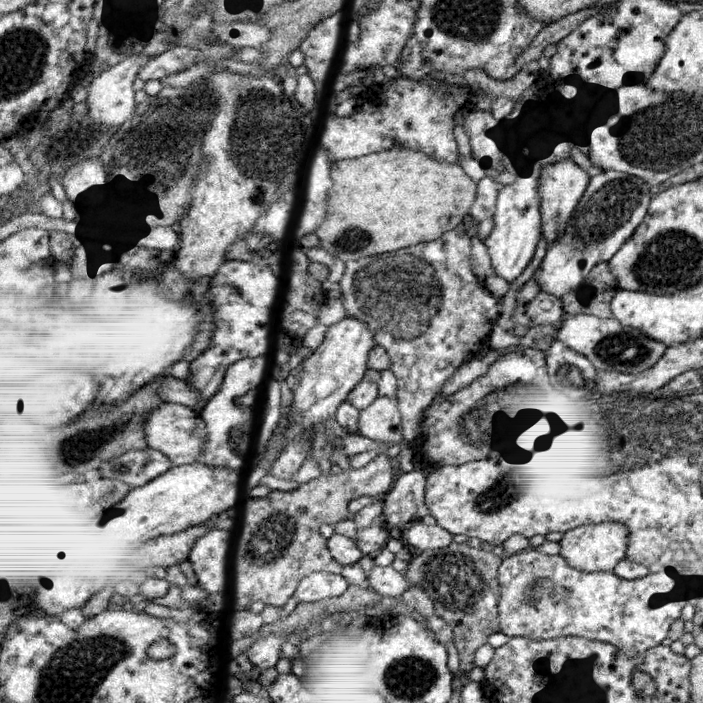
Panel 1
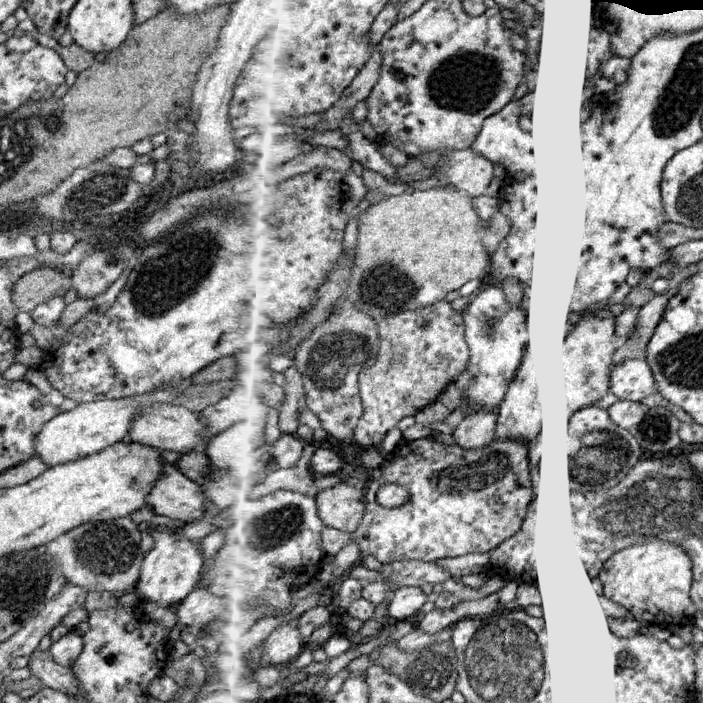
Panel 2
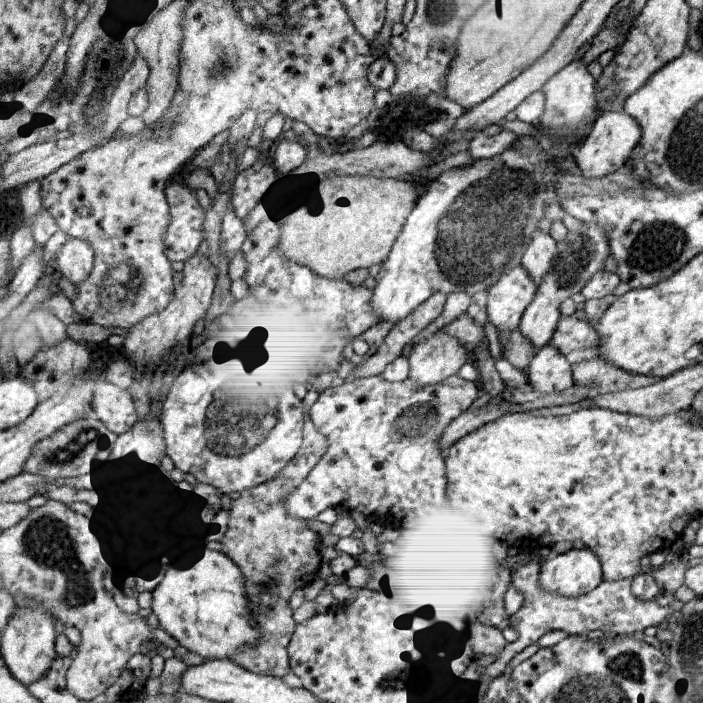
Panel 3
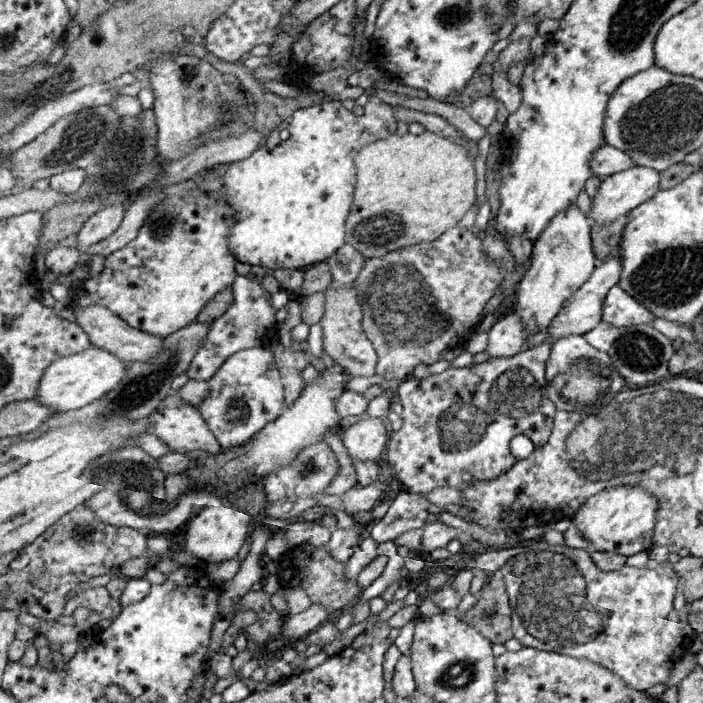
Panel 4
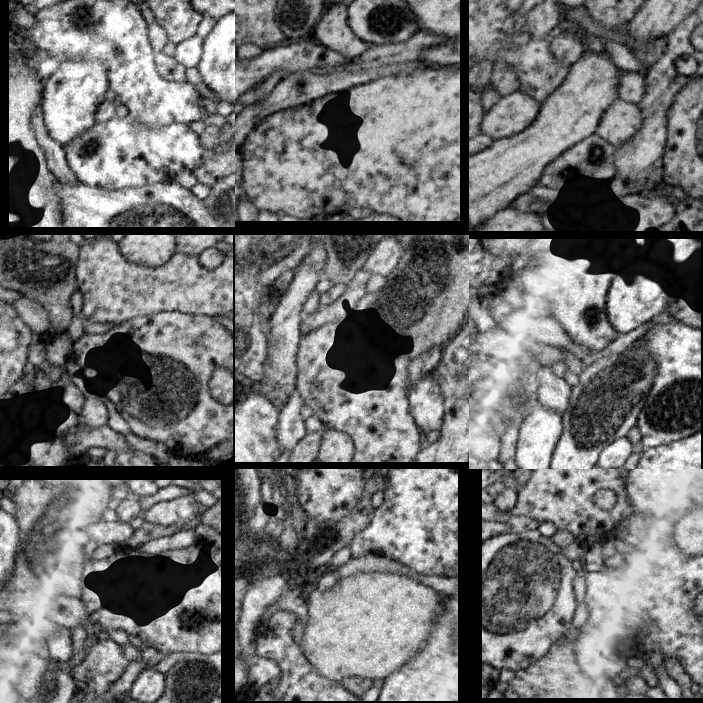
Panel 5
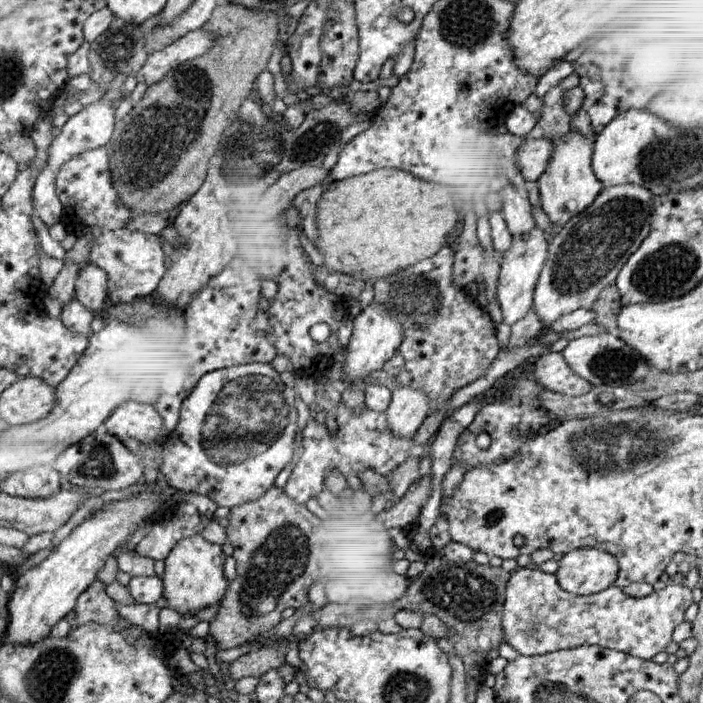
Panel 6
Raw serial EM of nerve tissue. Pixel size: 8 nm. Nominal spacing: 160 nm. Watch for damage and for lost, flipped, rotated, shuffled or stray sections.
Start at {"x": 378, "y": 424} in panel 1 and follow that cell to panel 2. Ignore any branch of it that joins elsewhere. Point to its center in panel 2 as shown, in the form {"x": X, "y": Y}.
{"x": 343, "y": 506}

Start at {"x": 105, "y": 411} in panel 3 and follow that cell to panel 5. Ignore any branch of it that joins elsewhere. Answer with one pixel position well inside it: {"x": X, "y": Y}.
{"x": 621, "y": 123}

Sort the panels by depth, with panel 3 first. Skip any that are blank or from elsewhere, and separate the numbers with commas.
3, 5, 6, 1, 4, 2

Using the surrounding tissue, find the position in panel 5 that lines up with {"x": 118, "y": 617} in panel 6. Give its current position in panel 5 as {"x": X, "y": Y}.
{"x": 164, "y": 86}

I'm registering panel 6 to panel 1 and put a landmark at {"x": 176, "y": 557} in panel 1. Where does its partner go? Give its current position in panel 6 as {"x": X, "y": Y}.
{"x": 154, "y": 560}

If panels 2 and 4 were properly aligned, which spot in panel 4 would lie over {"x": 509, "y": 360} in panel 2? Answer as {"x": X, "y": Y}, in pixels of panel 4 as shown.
{"x": 514, "y": 292}

